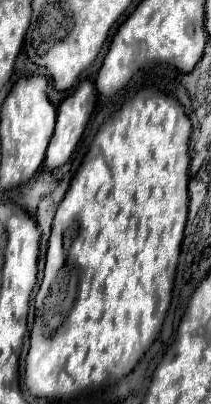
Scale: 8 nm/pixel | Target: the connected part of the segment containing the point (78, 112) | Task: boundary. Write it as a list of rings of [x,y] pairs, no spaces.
[[[82,81],[74,93],[70,93],[58,107],[58,121],[54,137],[48,145],[44,165],[48,169],[60,169],[74,153],[88,121],[94,111],[96,89],[92,81]]]

